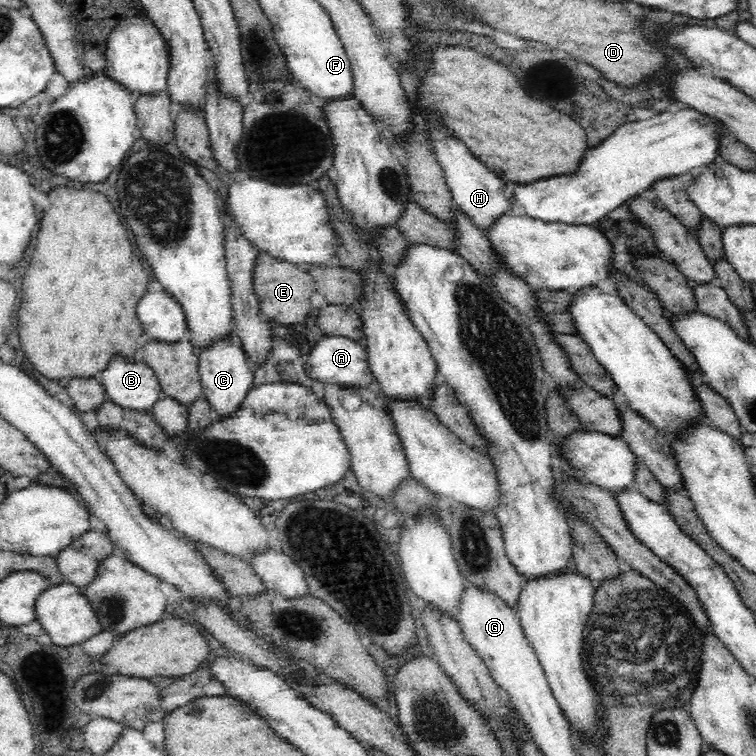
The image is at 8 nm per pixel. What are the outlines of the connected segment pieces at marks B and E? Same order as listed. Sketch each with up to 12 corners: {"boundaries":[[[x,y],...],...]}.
{"boundaries":[[[114,352],[96,377],[122,408],[150,410],[164,396],[154,369]],[[260,254],[253,285],[261,314],[280,324],[309,316],[315,280]]]}

